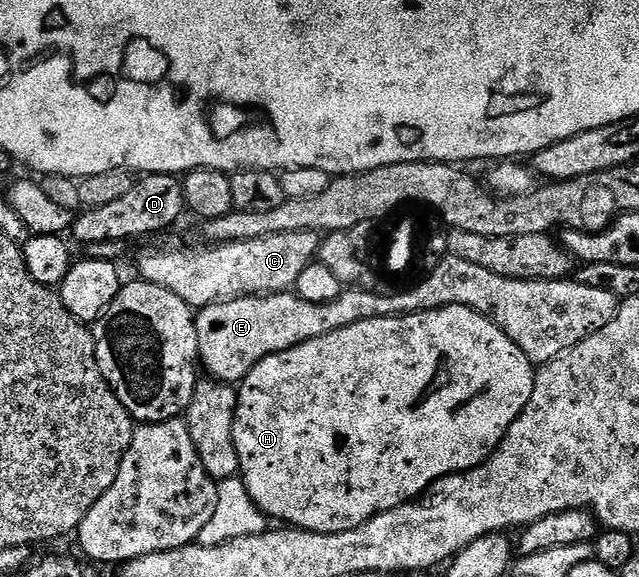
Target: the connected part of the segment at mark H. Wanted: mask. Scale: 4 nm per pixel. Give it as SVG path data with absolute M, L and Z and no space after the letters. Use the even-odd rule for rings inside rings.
M441 307L435 311L420 311L413 315L395 315L392 319L360 321L356 325L348 325L348 329L336 329L336 333L328 333L324 337L316 337L312 341L304 341L292 349L284 349L280 353L272 353L268 357L264 357L264 361L257 363L246 374L245 379L242 380L240 386L237 388L238 408L236 409L236 417L234 418L234 440L236 441L236 453L240 457L240 477L248 489L252 501L256 501L258 508L271 520L277 521L277 519L283 519L286 522L283 524L289 525L291 528L300 531L315 531L321 535L324 533L344 533L348 529L356 529L360 525L364 525L364 521L368 521L388 509L396 509L402 503L417 500L423 493L429 492L430 486L436 480L442 479L446 475L454 475L458 471L470 471L474 467L480 466L500 446L503 437L508 433L508 429L516 421L516 417L520 417L520 413L528 405L528 401L532 397L535 374L535 364L531 363L530 358L491 319L486 319L479 311L473 311L467 307Z

